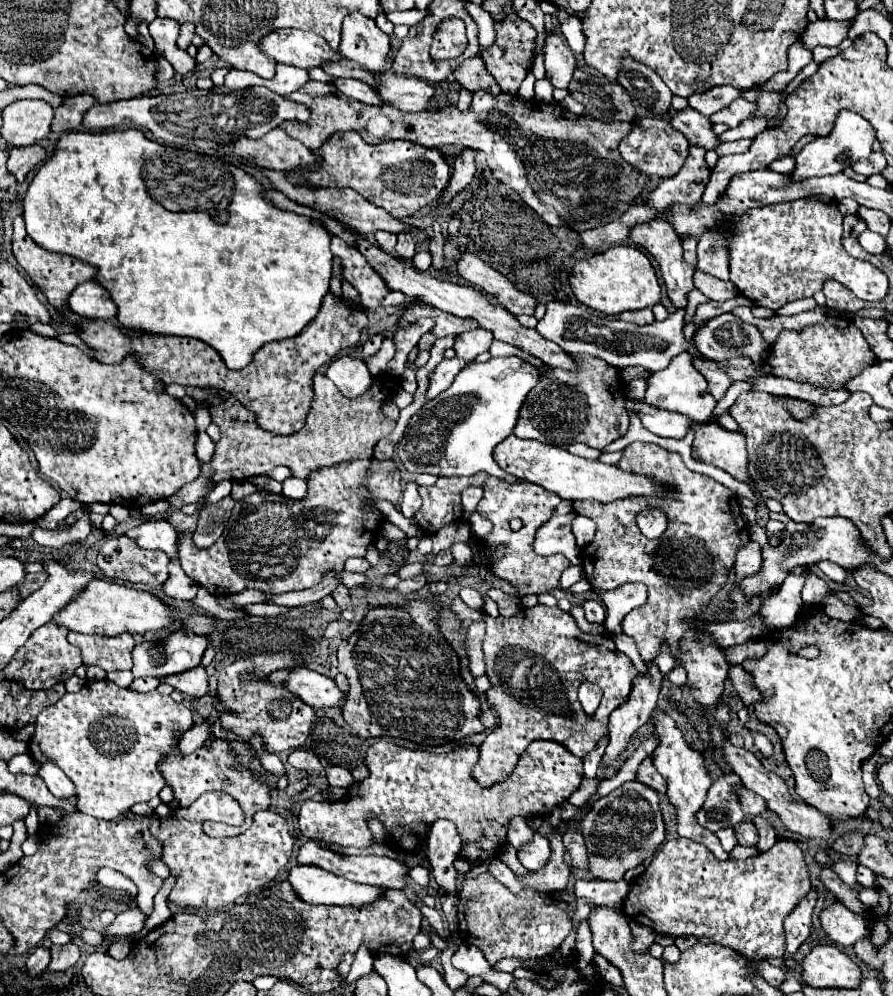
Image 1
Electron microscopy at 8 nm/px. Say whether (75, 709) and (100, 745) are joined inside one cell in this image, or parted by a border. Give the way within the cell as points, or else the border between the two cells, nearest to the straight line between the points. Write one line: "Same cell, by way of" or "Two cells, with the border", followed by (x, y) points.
Same cell, by way of (87, 709)

